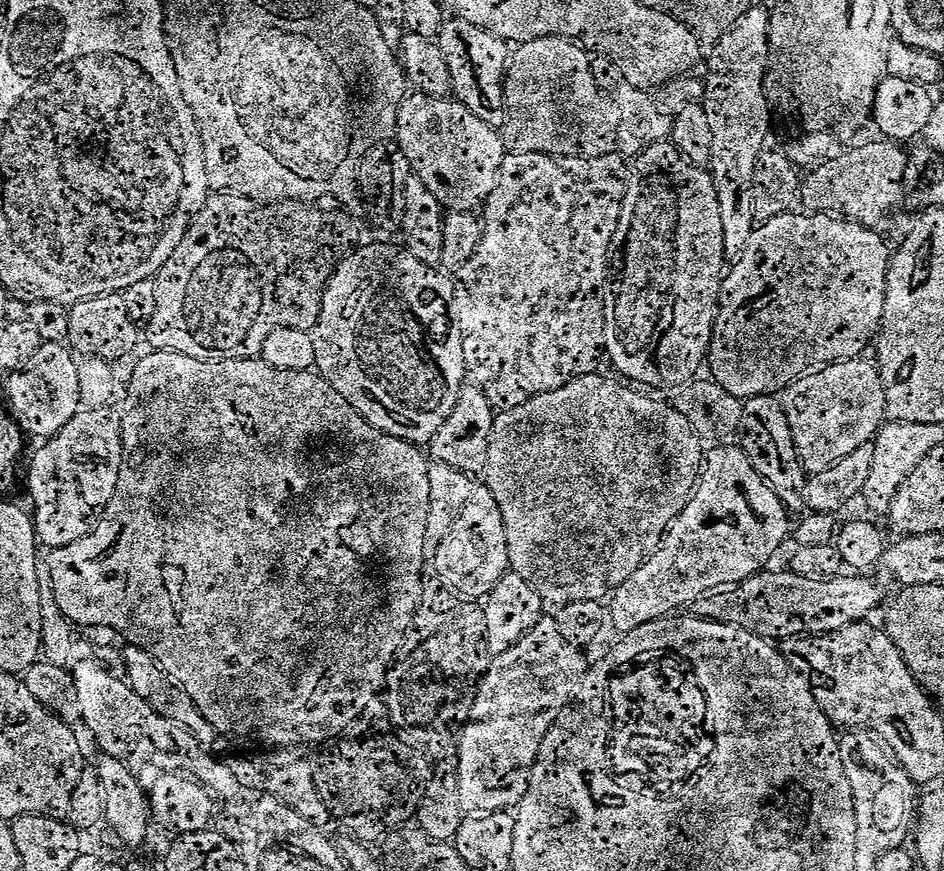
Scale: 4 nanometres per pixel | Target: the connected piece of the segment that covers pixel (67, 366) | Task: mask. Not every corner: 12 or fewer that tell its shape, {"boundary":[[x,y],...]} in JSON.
{"boundary":[[44,342],[8,376],[21,433],[57,436],[82,411],[78,360]]}

